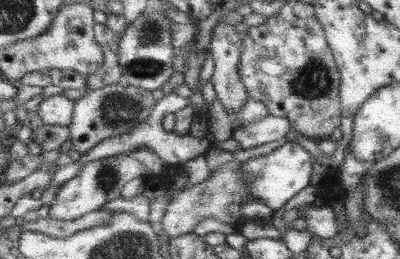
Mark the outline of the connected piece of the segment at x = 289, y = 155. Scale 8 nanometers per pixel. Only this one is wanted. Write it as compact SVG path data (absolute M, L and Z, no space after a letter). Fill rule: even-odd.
M287 142L275 151L262 157L255 157L243 163L244 182L250 187L250 192L263 203L269 205L274 211L285 207L293 197L297 197L305 187L311 185L311 179L315 175L315 161L313 155L298 142Z

